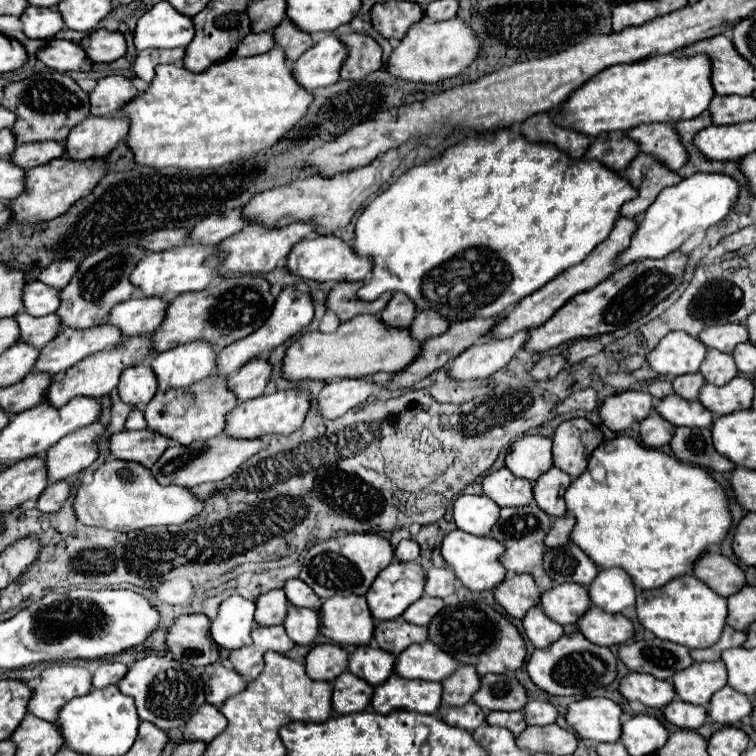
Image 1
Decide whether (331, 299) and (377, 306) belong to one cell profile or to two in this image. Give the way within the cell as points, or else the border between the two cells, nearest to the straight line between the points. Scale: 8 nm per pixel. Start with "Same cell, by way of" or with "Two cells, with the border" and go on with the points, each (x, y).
Same cell, by way of (360, 308)

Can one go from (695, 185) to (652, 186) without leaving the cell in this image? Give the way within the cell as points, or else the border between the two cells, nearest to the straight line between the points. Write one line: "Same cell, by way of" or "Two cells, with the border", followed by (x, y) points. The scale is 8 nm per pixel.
Two cells, with the border (637, 219), (641, 218), (644, 212), (657, 200), (658, 194), (662, 190), (679, 184), (683, 179)

